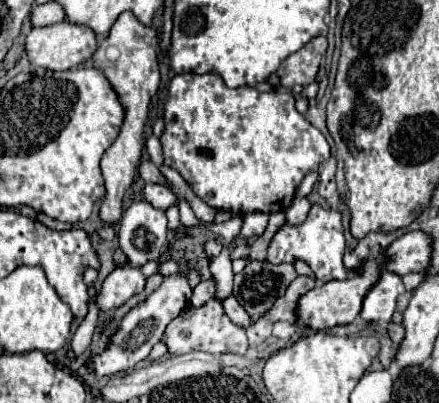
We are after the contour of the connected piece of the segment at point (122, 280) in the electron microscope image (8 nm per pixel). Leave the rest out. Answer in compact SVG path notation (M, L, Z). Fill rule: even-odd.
M117 267L105 281L101 295L97 297L97 305L103 311L111 311L121 307L129 297L141 293L145 287L145 275L141 269L133 267Z

